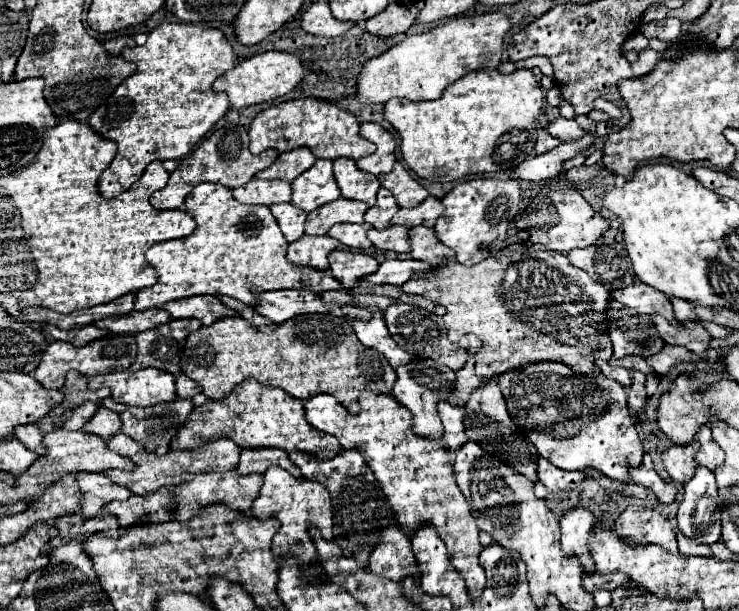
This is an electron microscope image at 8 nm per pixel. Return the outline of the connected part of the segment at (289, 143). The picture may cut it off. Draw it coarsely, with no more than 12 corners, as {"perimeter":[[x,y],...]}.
{"perimeter":[[316,97],[260,111],[250,153],[310,147],[322,159],[376,151],[358,117]]}

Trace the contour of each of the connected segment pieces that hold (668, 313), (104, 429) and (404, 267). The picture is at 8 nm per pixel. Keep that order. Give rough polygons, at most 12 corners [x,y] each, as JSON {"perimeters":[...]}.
{"perimeters":[[[642,281],[610,293],[638,313],[660,313],[680,325],[670,299]],[[98,405],[82,429],[110,439],[120,431],[118,413]],[[416,259],[384,261],[360,281],[402,285],[432,265]]]}

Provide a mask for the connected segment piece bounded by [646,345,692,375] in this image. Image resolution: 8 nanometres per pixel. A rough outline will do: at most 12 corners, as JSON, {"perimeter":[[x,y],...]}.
{"perimeter":[[666,345],[658,355],[646,357],[656,375],[682,361],[692,361],[686,347]]}

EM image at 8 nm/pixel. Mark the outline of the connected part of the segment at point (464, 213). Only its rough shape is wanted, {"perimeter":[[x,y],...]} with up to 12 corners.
{"perimeter":[[518,179],[460,181],[438,239],[464,265],[490,255],[520,215]]}

